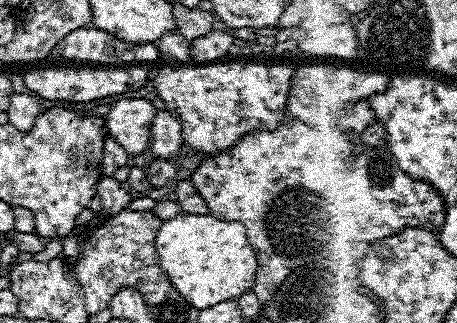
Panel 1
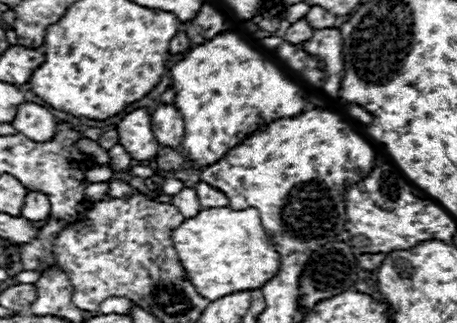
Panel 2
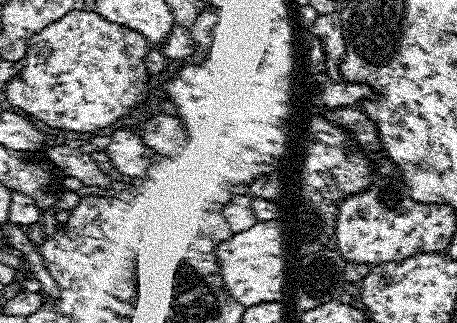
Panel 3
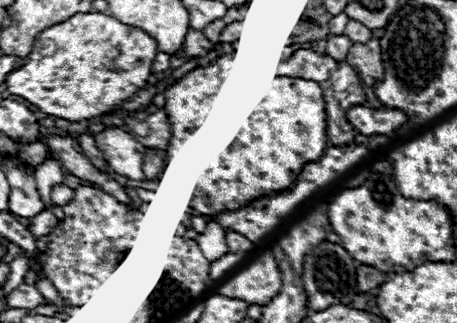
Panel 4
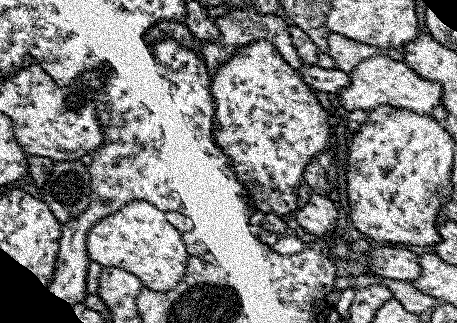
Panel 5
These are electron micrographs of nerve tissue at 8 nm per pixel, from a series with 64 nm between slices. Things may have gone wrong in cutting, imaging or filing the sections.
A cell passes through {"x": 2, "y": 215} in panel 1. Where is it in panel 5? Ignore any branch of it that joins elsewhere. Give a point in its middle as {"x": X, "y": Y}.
{"x": 392, "y": 322}

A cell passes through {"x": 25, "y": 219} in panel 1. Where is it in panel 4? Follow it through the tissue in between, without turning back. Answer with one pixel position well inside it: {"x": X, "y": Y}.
{"x": 26, "y": 202}

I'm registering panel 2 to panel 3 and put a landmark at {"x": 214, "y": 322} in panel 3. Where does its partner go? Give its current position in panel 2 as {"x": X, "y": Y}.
{"x": 182, "y": 315}

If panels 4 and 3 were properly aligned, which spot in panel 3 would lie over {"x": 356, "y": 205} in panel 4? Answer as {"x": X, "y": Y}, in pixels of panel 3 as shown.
{"x": 360, "y": 213}

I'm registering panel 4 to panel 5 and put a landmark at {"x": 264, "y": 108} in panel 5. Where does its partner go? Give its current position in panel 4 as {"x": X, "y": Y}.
{"x": 266, "y": 130}

